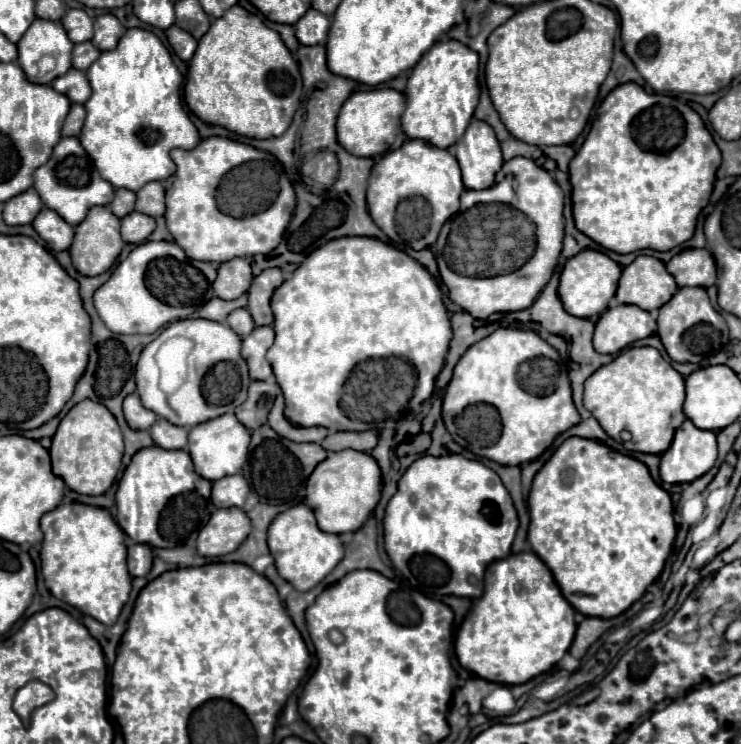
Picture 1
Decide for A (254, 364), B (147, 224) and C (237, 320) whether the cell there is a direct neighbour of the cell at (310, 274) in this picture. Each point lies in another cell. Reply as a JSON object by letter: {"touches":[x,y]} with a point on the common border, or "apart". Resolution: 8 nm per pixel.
{"A":{"touches":[266,355]},"B":"apart","C":"apart"}

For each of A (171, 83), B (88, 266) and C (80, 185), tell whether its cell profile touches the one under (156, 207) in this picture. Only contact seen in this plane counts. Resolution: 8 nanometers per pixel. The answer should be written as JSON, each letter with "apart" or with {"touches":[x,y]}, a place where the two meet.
{"A":{"touches":[150,181]},"B":"apart","C":"apart"}

